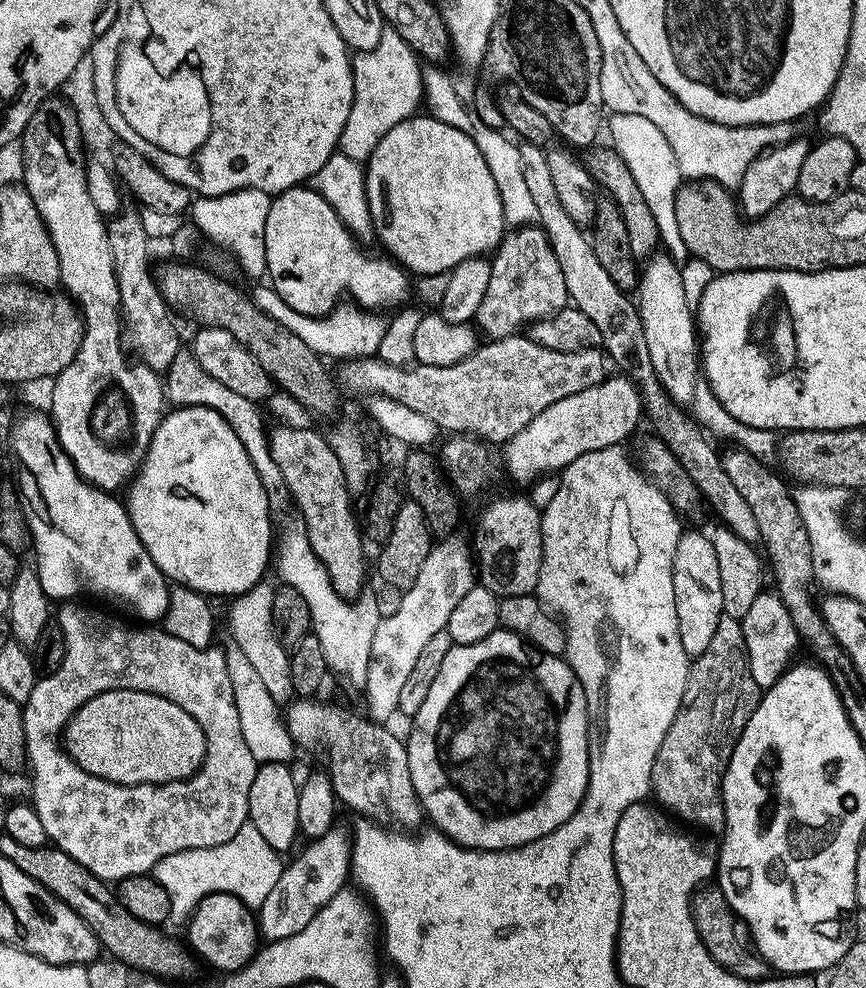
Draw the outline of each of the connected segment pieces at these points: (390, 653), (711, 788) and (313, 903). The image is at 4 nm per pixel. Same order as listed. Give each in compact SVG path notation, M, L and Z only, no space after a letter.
M460 538L437 543L432 553L422 562L418 578L412 581L412 587L399 597L400 605L393 616L385 615L381 619L374 636L374 650L370 658L368 671L368 712L376 724L387 725L387 720L397 719L402 702L402 689L410 679L418 657L426 650L427 644L437 634L447 629L451 614L462 603L470 591L478 585L478 564L474 559L474 548Z
M725 615L720 621L718 634L714 634L714 642L710 642L710 650L706 650L706 654L699 656L691 665L688 687L687 699L674 718L674 726L670 726L670 734L666 734L666 742L662 742L662 750L658 750L652 771L652 791L655 799L660 799L659 807L669 808L677 821L685 820L704 832L720 834L726 827L724 779L734 758L734 750L748 725L748 718L754 715L762 699L762 690L754 682L749 668L744 625L739 619Z
M333 830L307 846L309 848L293 864L285 867L278 886L274 886L274 894L258 909L258 927L265 941L275 942L302 934L316 915L345 891L348 880L350 882L353 846L350 836L348 840L346 833Z

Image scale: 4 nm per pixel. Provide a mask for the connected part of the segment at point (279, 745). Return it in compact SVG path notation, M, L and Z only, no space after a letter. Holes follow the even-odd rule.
M229 647L226 655L230 682L234 686L234 702L238 702L238 718L242 718L242 734L246 737L246 746L250 746L250 754L254 754L256 763L291 765L292 759L298 755L296 743L288 729L281 705L272 697L270 690L262 682L258 670L250 666L250 658L241 648ZM281 708L281 712L280 712Z

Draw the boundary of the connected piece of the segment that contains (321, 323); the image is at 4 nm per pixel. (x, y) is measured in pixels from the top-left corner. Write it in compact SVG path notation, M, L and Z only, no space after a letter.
M260 287L264 288L254 292L257 306L278 322L282 322L282 326L286 326L286 330L298 334L298 338L302 338L302 342L306 342L306 346L310 346L310 350L314 350L321 358L346 362L359 357L375 357L379 353L382 340L386 338L389 327L386 320L380 317L383 315L359 306L351 306L352 308L340 306L332 315L323 318L303 316L288 306L278 293L272 291L271 287Z

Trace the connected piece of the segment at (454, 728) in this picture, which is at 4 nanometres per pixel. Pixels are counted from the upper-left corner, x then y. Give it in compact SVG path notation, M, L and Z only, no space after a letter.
M499 630L484 641L479 641L476 645L454 646L450 650L450 654L446 654L446 662L442 666L442 671L438 674L438 679L434 681L434 686L430 690L426 703L422 705L422 710L418 710L418 714L414 717L416 724L412 728L412 737L407 737L408 757L410 758L410 774L414 778L414 790L416 797L420 799L420 805L423 806L429 821L433 820L435 827L439 829L443 835L450 840L455 840L462 848L471 848L473 852L509 852L512 848L521 848L527 844L538 842L542 838L546 838L550 834L554 834L566 822L570 822L570 818L574 818L574 814L580 811L582 802L588 793L588 782L590 780L590 750L592 744L588 740L588 720L590 724L590 713L588 710L588 699L584 693L584 688L580 685L580 679L574 674L574 670L569 666L567 659L559 656L548 656L544 652L538 652L535 648L528 645L521 636L515 636L513 632L505 632Z

